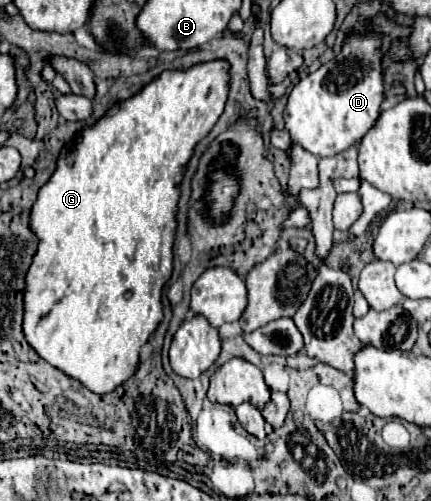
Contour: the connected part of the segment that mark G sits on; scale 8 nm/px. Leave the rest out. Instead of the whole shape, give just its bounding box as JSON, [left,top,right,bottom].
[23,60,229,394]

